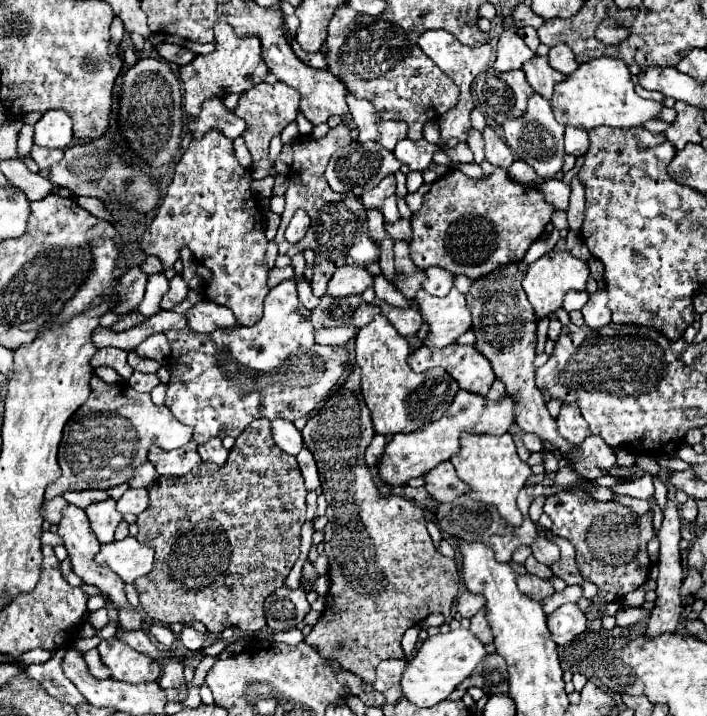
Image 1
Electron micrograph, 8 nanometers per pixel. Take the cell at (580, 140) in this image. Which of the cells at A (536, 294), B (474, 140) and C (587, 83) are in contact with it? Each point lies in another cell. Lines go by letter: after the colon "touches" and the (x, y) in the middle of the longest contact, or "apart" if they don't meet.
A: apart
B: apart
C: touches (577, 127)

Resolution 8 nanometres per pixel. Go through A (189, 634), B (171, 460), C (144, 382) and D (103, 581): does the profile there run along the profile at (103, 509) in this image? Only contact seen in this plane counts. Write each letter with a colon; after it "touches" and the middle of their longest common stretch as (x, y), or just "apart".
A: apart
B: apart
C: apart
D: touches (91, 528)

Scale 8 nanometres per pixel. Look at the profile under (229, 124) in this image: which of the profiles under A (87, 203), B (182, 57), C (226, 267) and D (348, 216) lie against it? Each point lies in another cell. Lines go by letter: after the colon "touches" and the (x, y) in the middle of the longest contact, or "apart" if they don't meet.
A: apart
B: apart
C: touches (219, 129)
D: apart

